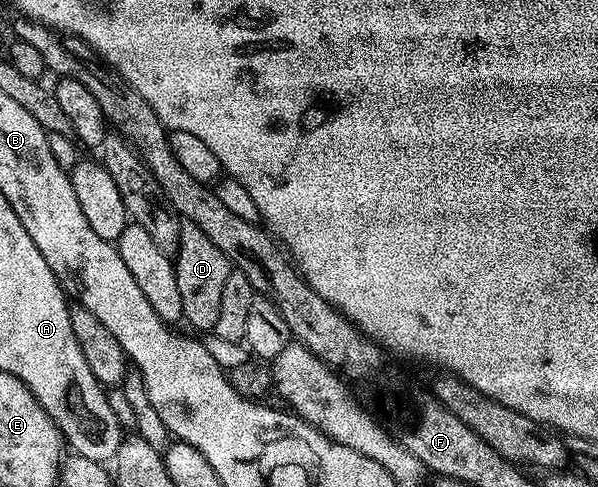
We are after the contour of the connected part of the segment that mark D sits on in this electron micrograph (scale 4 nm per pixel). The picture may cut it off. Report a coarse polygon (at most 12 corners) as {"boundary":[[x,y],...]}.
{"boundary":[[180,224],[174,257],[183,322],[215,332],[226,253]]}

